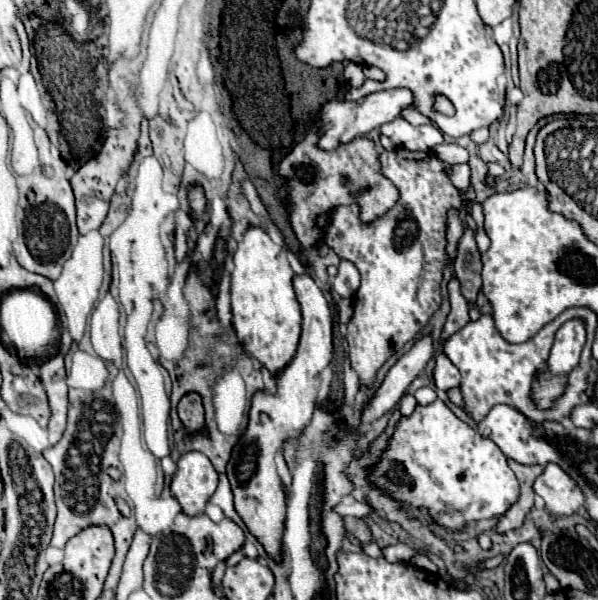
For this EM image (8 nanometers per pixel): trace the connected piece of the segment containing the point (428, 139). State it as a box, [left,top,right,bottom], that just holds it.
[380,118,442,150]

